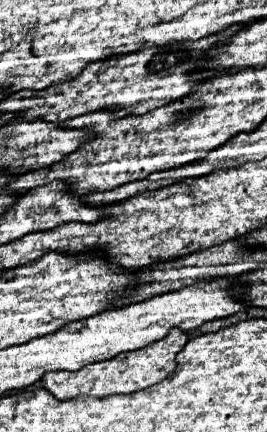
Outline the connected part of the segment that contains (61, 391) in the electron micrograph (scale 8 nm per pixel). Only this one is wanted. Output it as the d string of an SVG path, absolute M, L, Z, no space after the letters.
M170 329L170 333L144 347L138 351L128 351L122 355L116 355L114 359L108 361L100 361L100 363L92 363L86 365L84 369L70 373L70 371L52 371L48 375L42 377L42 387L46 387L56 399L64 401L64 399L74 399L78 395L112 395L112 393L132 393L138 389L146 389L162 379L166 379L174 369L176 369L176 355L182 351L182 347L188 343L188 333L184 333L182 329Z

